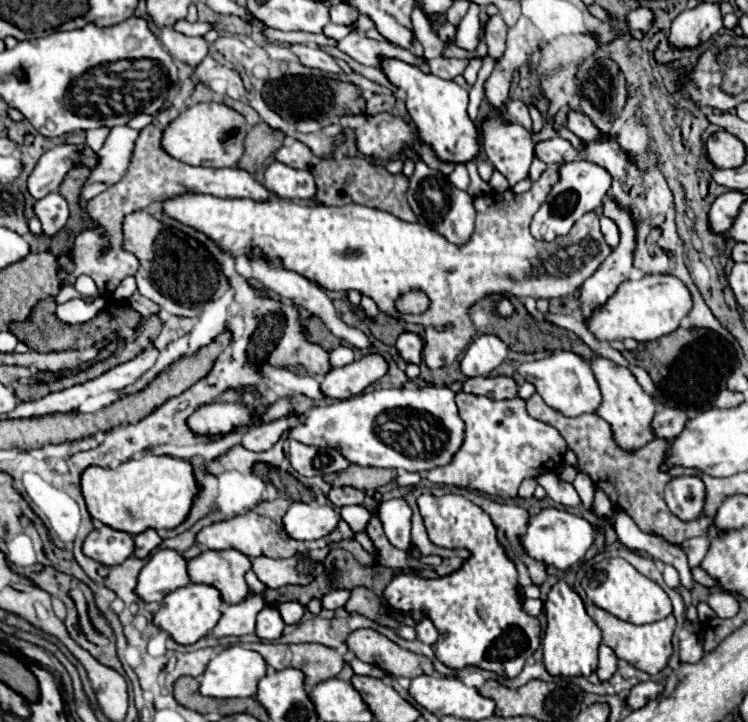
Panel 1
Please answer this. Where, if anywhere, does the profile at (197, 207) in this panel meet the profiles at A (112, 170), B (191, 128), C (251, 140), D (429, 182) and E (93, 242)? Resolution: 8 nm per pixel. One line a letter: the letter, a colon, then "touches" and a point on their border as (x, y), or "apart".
A: apart
B: apart
C: apart
D: touches (447, 238)
E: touches (219, 196)

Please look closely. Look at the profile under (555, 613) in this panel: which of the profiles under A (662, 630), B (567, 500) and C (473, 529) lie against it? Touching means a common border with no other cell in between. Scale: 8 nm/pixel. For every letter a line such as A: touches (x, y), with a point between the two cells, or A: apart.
A: touches (594, 621)
B: apart
C: touches (540, 639)

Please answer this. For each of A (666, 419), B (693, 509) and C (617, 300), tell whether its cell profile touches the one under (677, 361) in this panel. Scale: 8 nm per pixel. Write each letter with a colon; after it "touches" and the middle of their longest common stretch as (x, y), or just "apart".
A: touches (677, 406)
B: apart
C: touches (659, 337)

